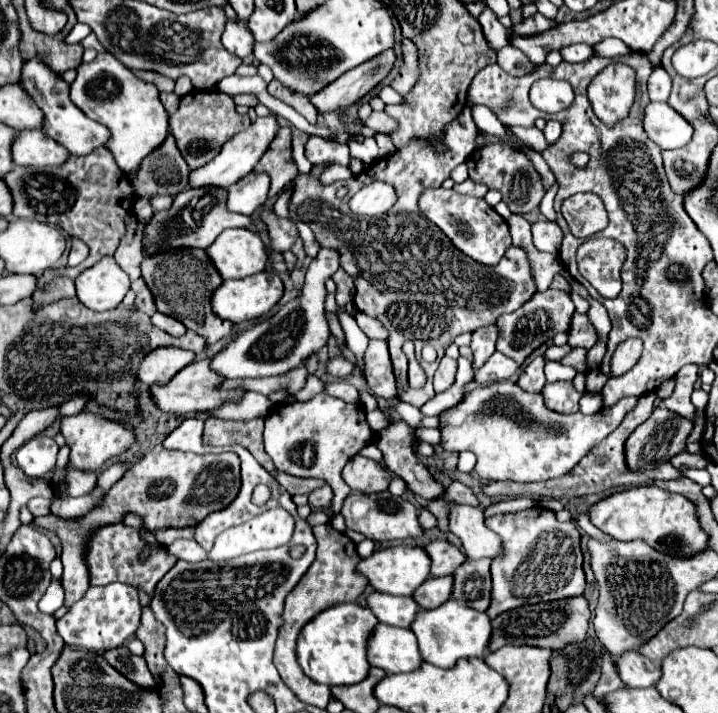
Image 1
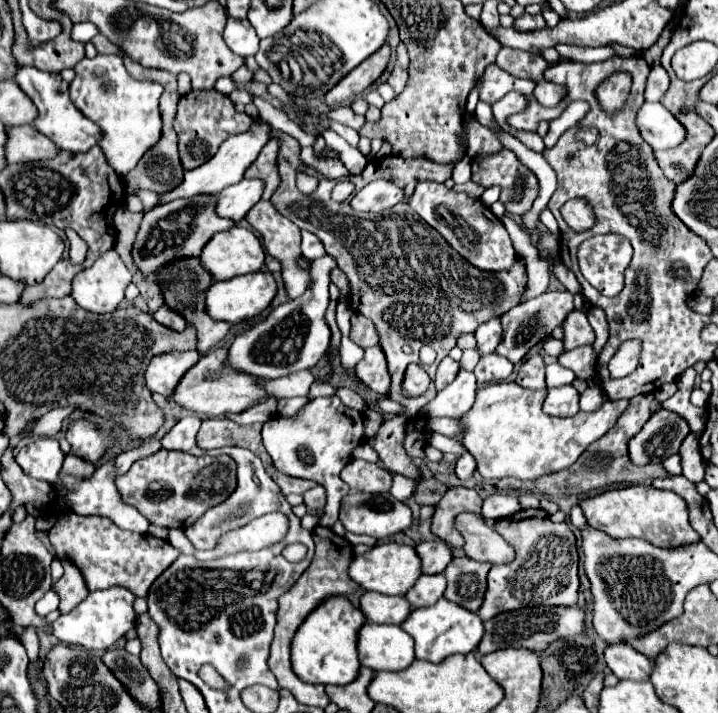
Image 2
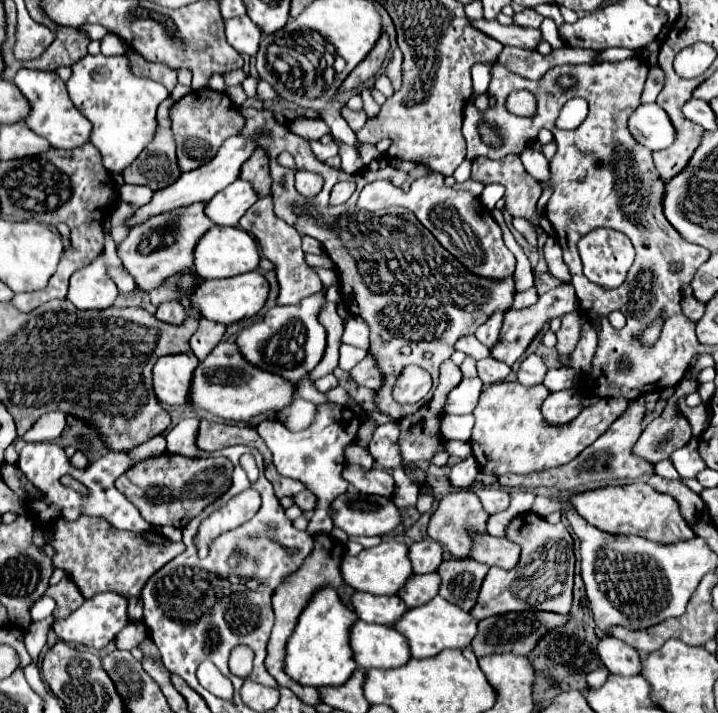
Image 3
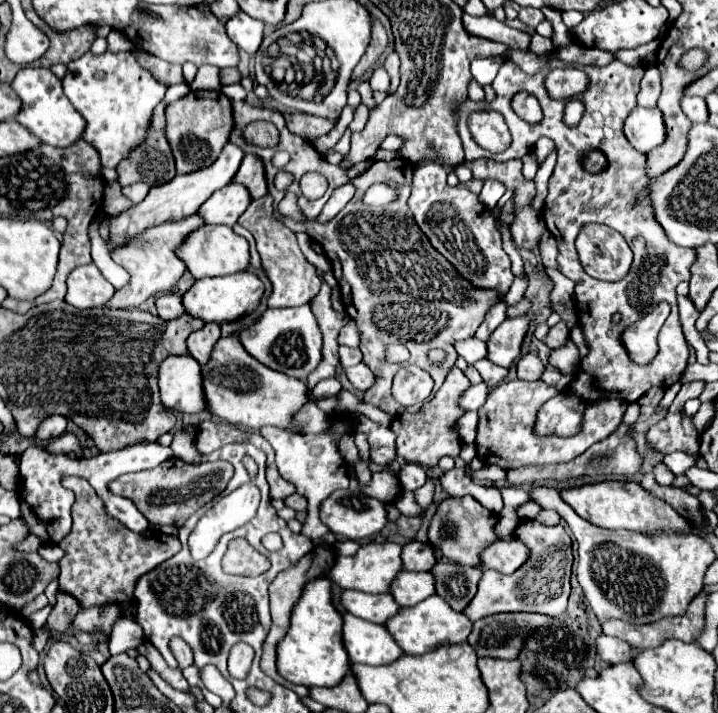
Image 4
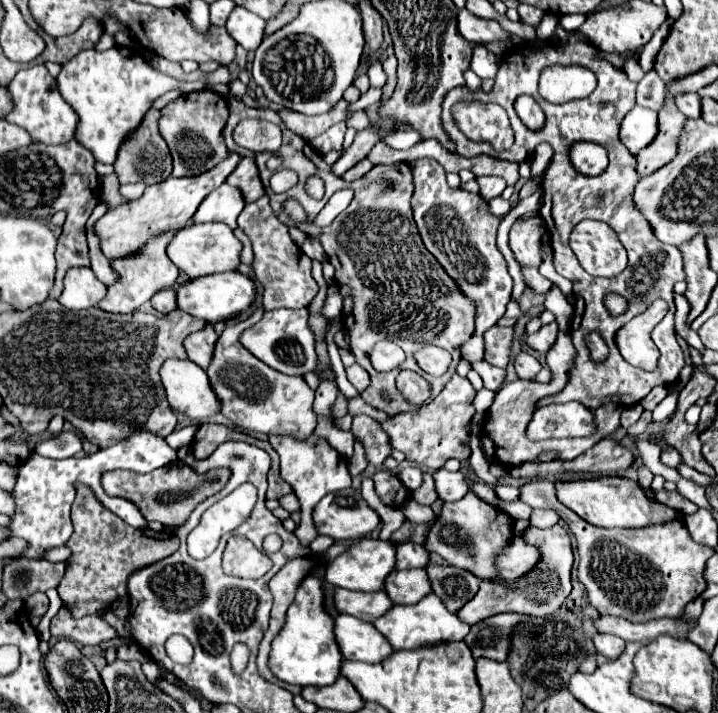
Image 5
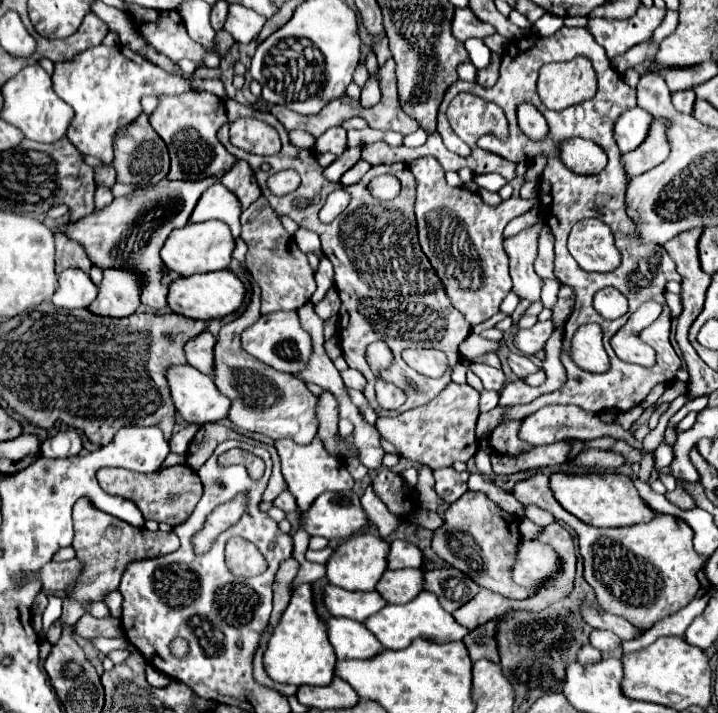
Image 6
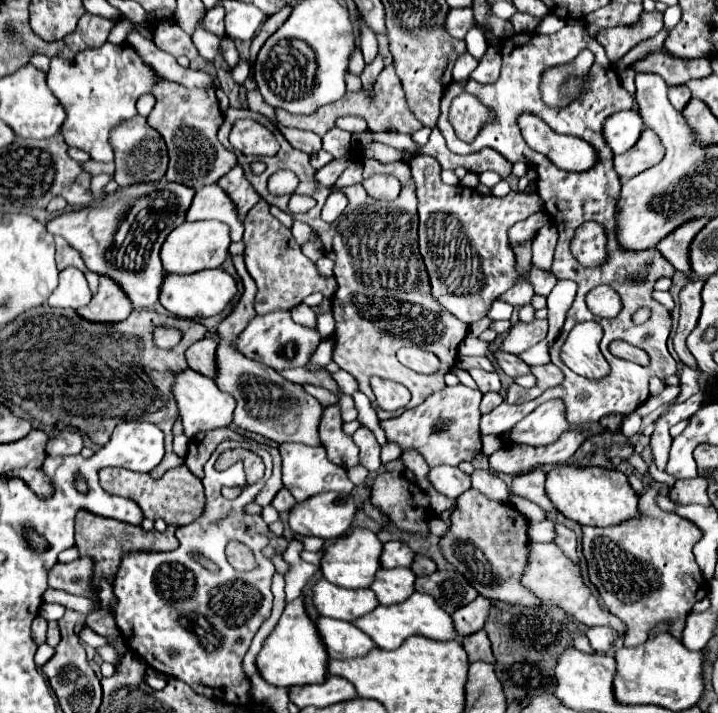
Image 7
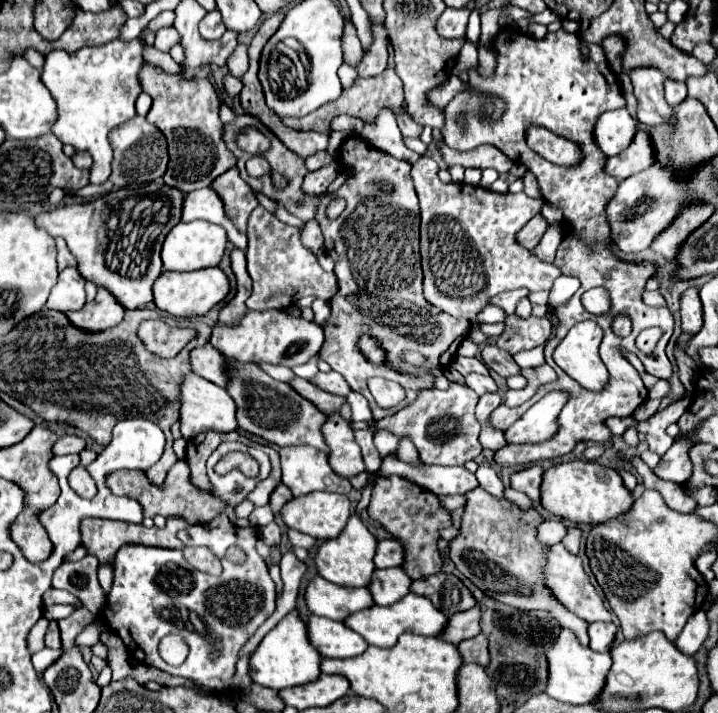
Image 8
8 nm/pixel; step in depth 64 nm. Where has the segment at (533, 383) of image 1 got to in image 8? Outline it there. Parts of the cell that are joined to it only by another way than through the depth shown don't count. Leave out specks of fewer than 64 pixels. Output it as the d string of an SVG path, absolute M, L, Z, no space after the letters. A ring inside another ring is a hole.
M486 346L482 350L480 358L490 366L490 370L498 372L504 378L514 376L514 374L520 374L520 366L514 362L514 358L508 352L500 350L498 346Z

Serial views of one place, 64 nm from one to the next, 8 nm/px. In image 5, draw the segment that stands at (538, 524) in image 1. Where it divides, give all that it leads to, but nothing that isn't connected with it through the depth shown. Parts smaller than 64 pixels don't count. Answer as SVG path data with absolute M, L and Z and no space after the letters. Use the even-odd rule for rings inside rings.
M556 524L552 528L536 528L528 526L522 534L526 544L532 544L540 548L540 562L526 572L524 576L516 578L514 582L506 580L480 580L480 590L478 594L462 608L458 610L458 616L464 618L470 626L476 624L478 620L484 620L492 614L500 612L520 612L520 614L530 614L530 616L548 616L560 610L564 600L568 598L572 584L570 584L570 570L572 570L572 550L570 550L570 536L568 532Z

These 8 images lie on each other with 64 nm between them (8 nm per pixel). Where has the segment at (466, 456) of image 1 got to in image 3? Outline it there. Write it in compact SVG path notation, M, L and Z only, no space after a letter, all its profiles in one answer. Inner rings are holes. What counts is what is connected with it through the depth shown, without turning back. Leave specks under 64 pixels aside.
M468 456L468 458L464 458L462 462L458 462L458 464L452 468L452 472L450 472L450 482L452 482L452 486L456 486L456 488L468 488L475 480L476 474L478 474L478 462L476 462L476 458Z

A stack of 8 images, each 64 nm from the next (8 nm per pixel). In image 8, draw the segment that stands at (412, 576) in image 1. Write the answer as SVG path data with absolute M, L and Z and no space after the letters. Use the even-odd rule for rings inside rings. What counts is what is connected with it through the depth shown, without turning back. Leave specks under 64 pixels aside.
M374 481L364 488L361 494L361 499L357 505L357 512L350 516L346 528L342 530L342 534L338 538L332 538L332 540L326 540L320 544L320 548L316 550L316 556L314 556L314 562L316 562L316 568L318 568L318 574L338 586L368 586L370 578L372 578L372 572L376 570L374 566L374 554L376 554L376 546L378 546L378 540L368 532L368 528L362 524L362 520L359 518L361 509L367 509L370 499Z

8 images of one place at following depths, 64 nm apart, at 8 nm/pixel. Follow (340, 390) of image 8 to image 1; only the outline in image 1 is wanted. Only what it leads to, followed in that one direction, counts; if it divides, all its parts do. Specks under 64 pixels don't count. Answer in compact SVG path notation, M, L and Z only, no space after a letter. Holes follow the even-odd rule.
M370 340L366 354L366 382L370 390L384 400L394 400L396 398L396 378L392 372L392 362L388 354L388 342L386 340Z

